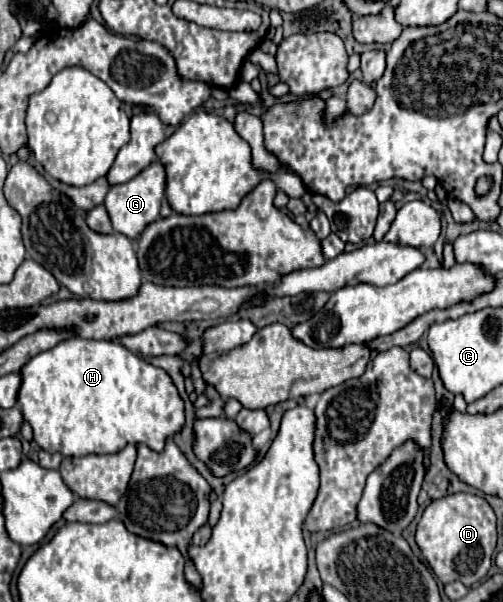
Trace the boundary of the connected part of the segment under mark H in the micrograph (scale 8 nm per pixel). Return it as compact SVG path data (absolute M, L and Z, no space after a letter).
M75 336L59 342L53 350L31 358L21 368L21 374L23 382L19 390L19 406L23 418L33 428L33 440L47 452L61 450L63 456L117 454L127 444L145 444L155 452L163 452L165 442L179 436L185 428L185 404L171 376L163 368L157 368L125 350L119 342L85 340Z

